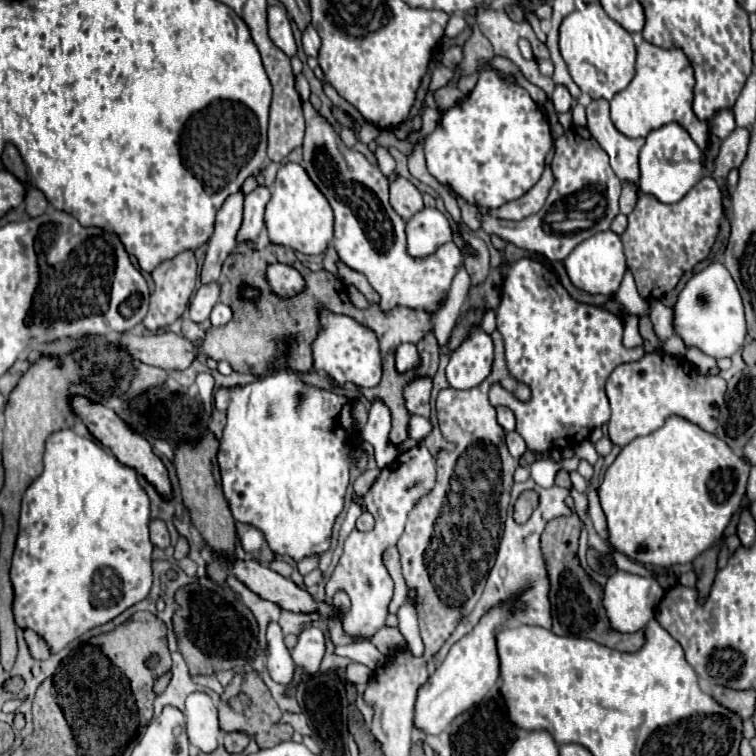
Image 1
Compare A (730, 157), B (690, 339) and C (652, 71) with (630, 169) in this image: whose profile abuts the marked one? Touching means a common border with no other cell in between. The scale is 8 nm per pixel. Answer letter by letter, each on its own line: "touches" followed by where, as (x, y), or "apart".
A: apart
B: apart
C: touches (616, 127)

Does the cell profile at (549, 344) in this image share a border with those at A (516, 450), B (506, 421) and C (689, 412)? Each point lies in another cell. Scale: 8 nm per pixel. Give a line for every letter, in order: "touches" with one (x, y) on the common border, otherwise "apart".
A: touches (522, 439)
B: touches (512, 413)
C: touches (608, 378)

